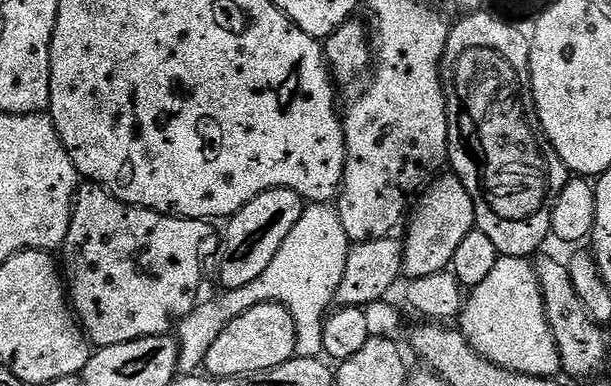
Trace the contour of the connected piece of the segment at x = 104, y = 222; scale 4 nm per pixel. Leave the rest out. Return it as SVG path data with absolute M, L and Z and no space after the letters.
M85 181L77 189L76 197L72 204L72 219L70 220L70 232L66 232L66 240L62 247L62 277L66 283L66 293L70 299L70 305L76 315L80 329L84 337L93 347L113 346L114 344L126 344L143 338L153 338L159 334L168 334L169 331L196 307L200 290L200 253L204 250L204 241L212 234L213 223L203 218L175 218L172 214L159 214L153 210L147 210L141 206L131 206L122 200L118 200L108 190L103 190L95 182Z

